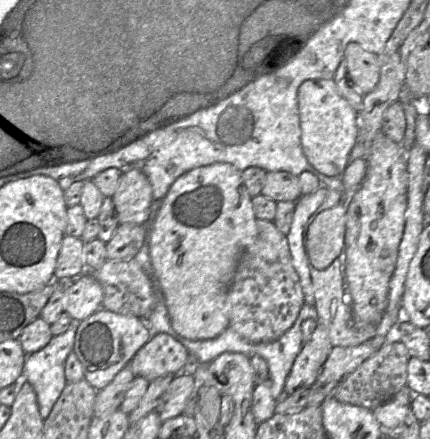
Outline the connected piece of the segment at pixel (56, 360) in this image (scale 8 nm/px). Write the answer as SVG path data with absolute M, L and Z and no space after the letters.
M73 321L68 330L53 336L41 350L28 354L21 380L29 382L35 390L39 413L45 420L67 384L65 361L73 352L78 321Z

